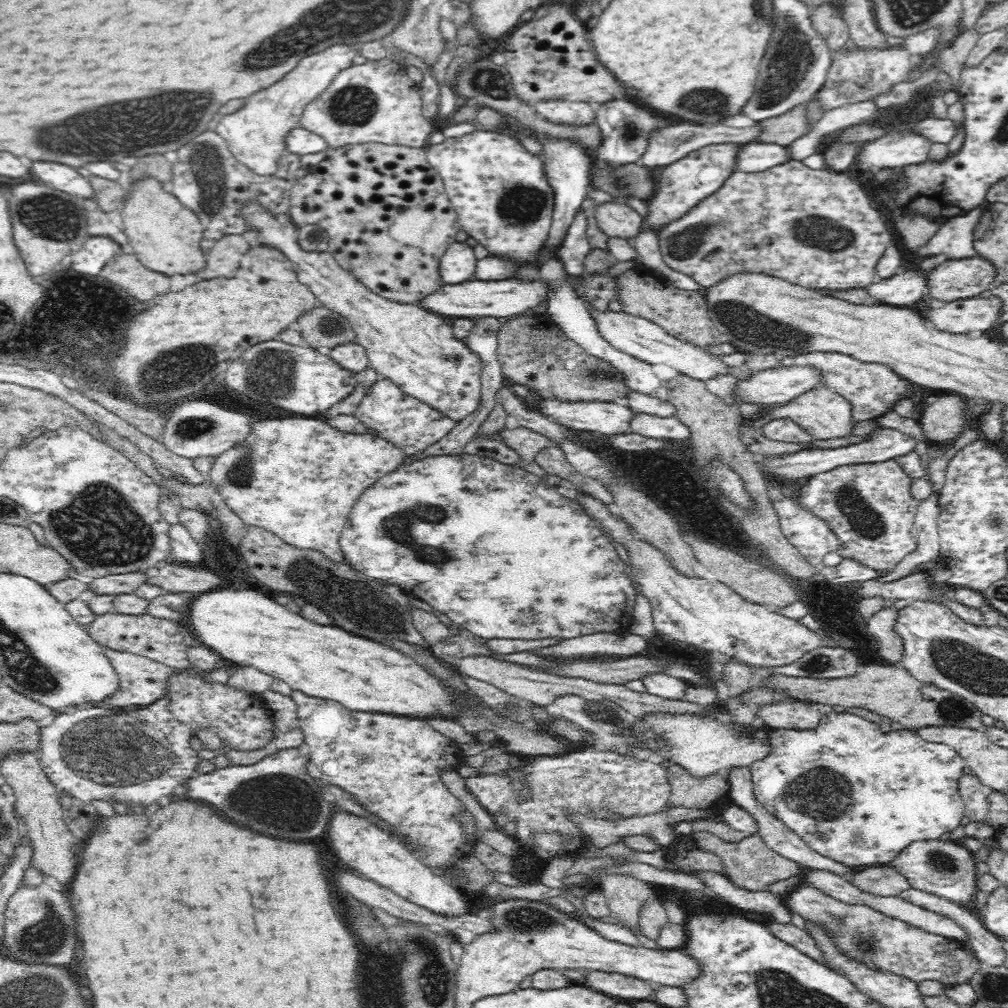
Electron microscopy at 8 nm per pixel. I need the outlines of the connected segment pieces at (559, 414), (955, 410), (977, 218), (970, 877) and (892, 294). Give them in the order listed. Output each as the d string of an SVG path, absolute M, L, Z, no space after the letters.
M549 397L538 406L544 416L552 416L556 422L575 433L588 431L596 435L611 436L630 434L630 424L637 412L619 402L568 402Z
M941 393L922 406L918 422L929 444L954 440L967 428L965 418L971 404L955 393Z
M974 208L962 216L952 217L942 222L941 228L934 236L925 240L916 254L938 256L946 254L948 258L972 258L978 256L973 247L975 229L981 224L983 212Z
M943 837L910 843L910 846L904 848L904 852L900 852L888 866L892 866L896 871L902 873L912 888L935 894L949 902L970 909L975 905L975 894L978 890L975 860L973 853L960 842Z
M916 270L868 286L868 293L874 294L874 297L878 296L876 299L880 304L897 307L914 306L916 302L927 299L927 296L924 298L926 290L928 290L926 276Z

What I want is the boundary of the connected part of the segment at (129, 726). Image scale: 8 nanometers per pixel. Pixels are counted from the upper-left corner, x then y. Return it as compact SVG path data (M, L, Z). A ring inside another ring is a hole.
M163 697L161 700L154 702L145 707L132 708L132 712L118 712L118 710L108 710L108 704L100 704L99 706L83 706L75 708L68 712L60 712L55 717L54 722L51 725L41 728L40 732L40 748L38 750L39 761L43 771L47 774L47 777L51 782L57 786L58 790L64 791L70 796L74 796L83 803L88 803L96 800L118 800L122 798L124 804L142 805L147 807L152 803L158 801L161 796L170 796L178 785L184 784L187 780L192 780L192 777L196 777L200 772L200 756L197 755L196 748L192 748L192 738L194 737L194 731L192 724L182 719L173 705L173 700L169 700L168 697Z

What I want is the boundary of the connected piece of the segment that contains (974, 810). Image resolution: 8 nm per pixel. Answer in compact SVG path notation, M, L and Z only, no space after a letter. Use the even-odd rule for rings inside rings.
M972 773L962 775L958 788L965 803L965 822L986 824L989 816L988 788Z

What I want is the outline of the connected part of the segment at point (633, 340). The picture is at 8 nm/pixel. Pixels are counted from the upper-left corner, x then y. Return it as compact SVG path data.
M590 309L590 312L596 321L600 335L608 343L616 350L625 352L641 362L650 365L666 364L666 366L677 369L680 375L689 376L689 378L704 383L716 376L736 376L736 370L732 366L724 364L720 355L714 355L710 350L701 346L689 344L687 341L671 336L669 332L652 321L632 316L623 310L597 312Z

